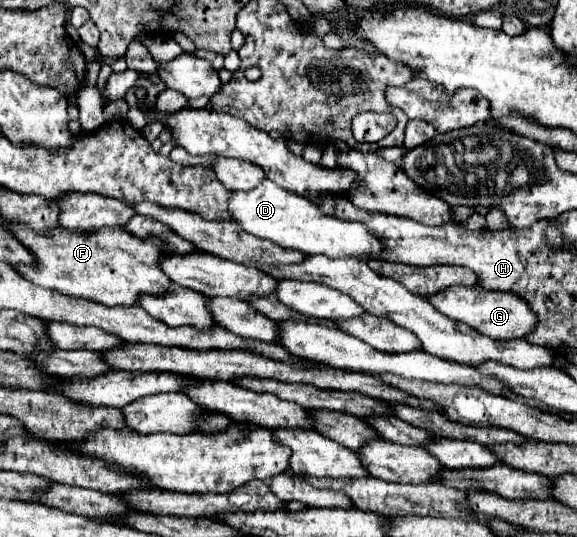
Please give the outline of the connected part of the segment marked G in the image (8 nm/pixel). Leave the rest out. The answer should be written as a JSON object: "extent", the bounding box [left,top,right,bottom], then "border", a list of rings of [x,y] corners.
{"extent":[426,286,532,340],"border":[[[450,286],[440,290],[440,294],[432,294],[426,298],[440,314],[468,324],[472,330],[480,332],[482,336],[488,336],[492,340],[512,340],[512,338],[524,338],[528,330],[532,330],[532,312],[528,310],[526,302],[520,302],[520,298],[512,298],[512,294],[492,294],[490,290],[482,290],[478,286]]]}

